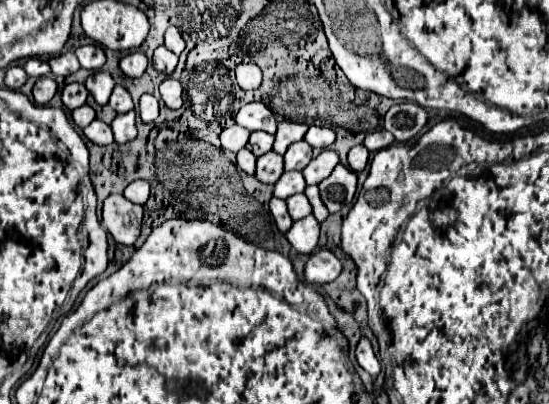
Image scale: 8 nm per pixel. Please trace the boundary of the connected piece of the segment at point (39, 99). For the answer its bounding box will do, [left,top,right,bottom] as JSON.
[33,77,57,105]

